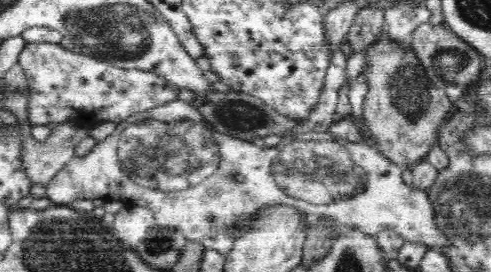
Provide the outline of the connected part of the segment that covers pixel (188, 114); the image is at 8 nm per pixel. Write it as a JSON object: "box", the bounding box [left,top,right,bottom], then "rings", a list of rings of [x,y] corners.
{"box":[47,100,449,254],"rings":[[[175,100],[167,105],[162,105],[146,113],[133,114],[128,119],[119,122],[113,134],[110,137],[100,141],[85,157],[75,156],[68,164],[66,164],[58,173],[49,181],[47,188],[47,198],[55,205],[68,206],[76,199],[96,199],[100,198],[103,201],[110,201],[110,199],[117,199],[122,201],[126,206],[146,207],[150,209],[155,216],[157,227],[172,228],[179,235],[184,236],[187,241],[202,244],[205,248],[218,251],[218,253],[227,254],[233,247],[233,231],[234,225],[240,225],[246,219],[248,214],[254,214],[262,206],[269,206],[272,204],[284,204],[287,207],[294,207],[299,212],[308,213],[309,216],[328,217],[336,221],[341,227],[348,227],[355,229],[358,233],[363,235],[374,236],[382,229],[390,229],[402,236],[406,242],[423,243],[434,249],[440,246],[447,246],[449,244],[449,237],[443,235],[436,228],[435,224],[435,210],[431,207],[430,200],[427,199],[426,190],[416,190],[408,186],[402,180],[402,172],[404,168],[398,167],[396,164],[391,164],[386,157],[377,152],[374,146],[369,146],[364,142],[351,143],[346,139],[334,138],[331,132],[317,133],[314,135],[314,140],[301,142],[294,141],[291,136],[283,136],[280,143],[275,148],[261,148],[248,141],[242,139],[232,138],[223,133],[214,131],[205,124],[204,117],[198,109],[195,109],[187,102]]]}

